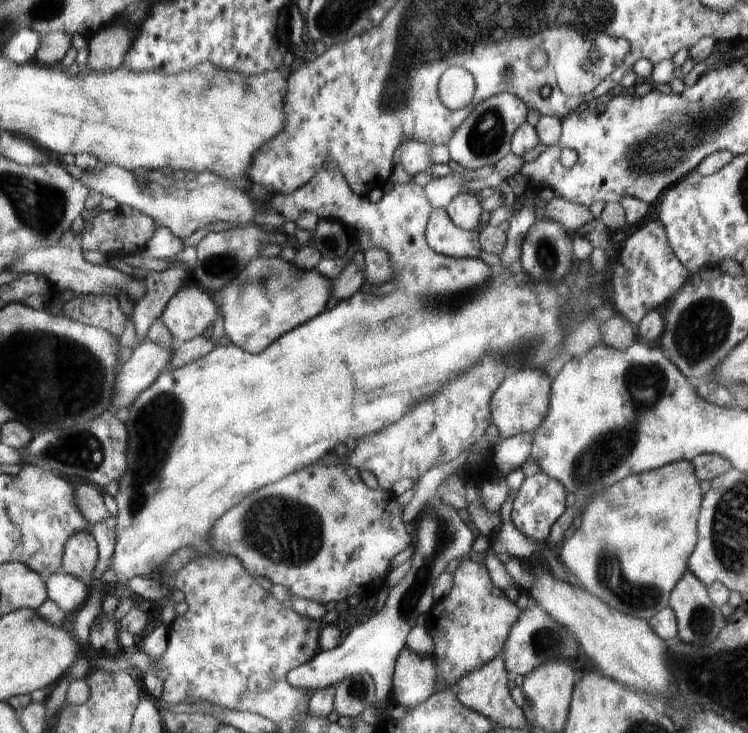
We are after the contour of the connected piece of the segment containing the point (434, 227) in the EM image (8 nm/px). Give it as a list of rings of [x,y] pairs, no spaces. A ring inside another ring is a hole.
[[[433,208],[425,236],[430,246],[442,255],[476,259],[483,254],[478,232],[454,224],[446,209]]]

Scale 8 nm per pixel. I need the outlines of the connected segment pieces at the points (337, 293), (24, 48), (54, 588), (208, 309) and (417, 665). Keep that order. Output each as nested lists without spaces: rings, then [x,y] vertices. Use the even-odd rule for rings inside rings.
[[[358,252],[347,264],[347,267],[332,281],[334,298],[339,301],[350,298],[355,292],[360,291],[362,284],[367,280],[365,277],[365,256]]]
[[[24,29],[14,33],[3,51],[4,56],[21,65],[36,61],[43,47],[43,36],[36,29]]]
[[[64,570],[54,573],[47,584],[49,598],[58,603],[68,614],[76,615],[91,599],[92,587],[85,580],[68,574]]]
[[[182,287],[160,317],[170,329],[171,336],[183,343],[208,334],[218,315],[217,303],[209,293],[197,287]]]
[[[406,646],[397,660],[391,702],[406,709],[416,707],[436,692],[436,683],[432,658],[421,658]]]

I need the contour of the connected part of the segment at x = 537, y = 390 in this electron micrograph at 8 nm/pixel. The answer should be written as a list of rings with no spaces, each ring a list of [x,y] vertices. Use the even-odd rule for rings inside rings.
[[[514,367],[492,398],[492,422],[498,428],[499,436],[507,439],[528,431],[534,432],[540,427],[548,414],[551,390],[551,378],[544,372]]]

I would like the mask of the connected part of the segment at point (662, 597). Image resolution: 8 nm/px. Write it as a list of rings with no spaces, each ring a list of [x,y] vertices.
[[[678,461],[640,474],[628,475],[618,483],[614,483],[612,487],[603,491],[601,494],[588,500],[584,509],[580,511],[582,518],[581,526],[577,529],[573,536],[564,539],[562,548],[560,548],[559,560],[563,566],[570,570],[570,574],[574,574],[579,580],[579,584],[588,590],[598,594],[601,601],[605,601],[612,608],[618,609],[618,612],[626,613],[644,620],[650,620],[657,612],[662,611],[669,606],[671,593],[678,586],[678,582],[682,580],[683,575],[688,570],[687,562],[692,554],[696,543],[698,542],[697,520],[700,512],[701,502],[705,496],[700,487],[700,480],[695,475],[694,465],[690,461]]]

